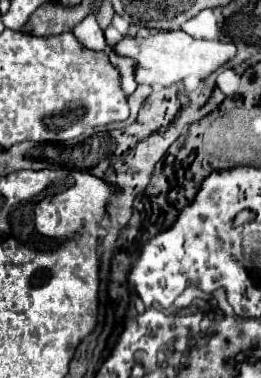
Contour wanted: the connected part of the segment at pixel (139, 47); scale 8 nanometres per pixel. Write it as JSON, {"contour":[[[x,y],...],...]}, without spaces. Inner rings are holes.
{"contour":[[[173,30],[173,32],[157,32],[157,34],[151,34],[149,38],[123,36],[113,46],[113,52],[117,56],[127,56],[135,62],[137,84],[171,86],[181,82],[187,76],[199,76],[201,80],[207,78],[213,70],[217,70],[229,58],[233,58],[237,48],[233,44],[225,44],[219,40],[195,40],[183,30]]]}

